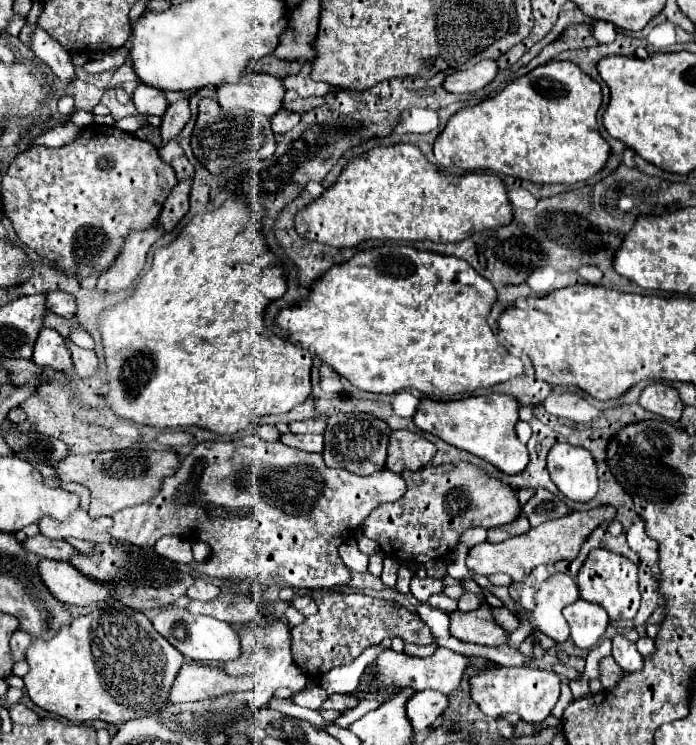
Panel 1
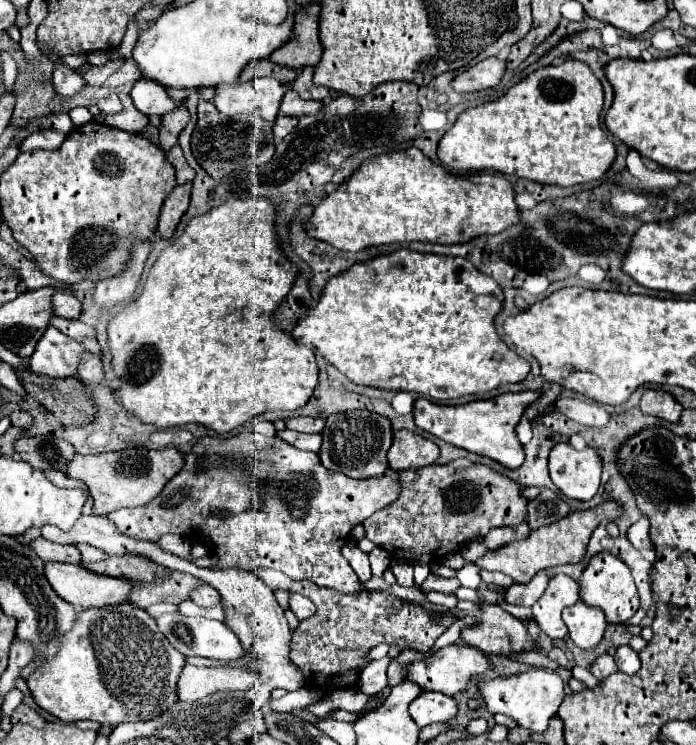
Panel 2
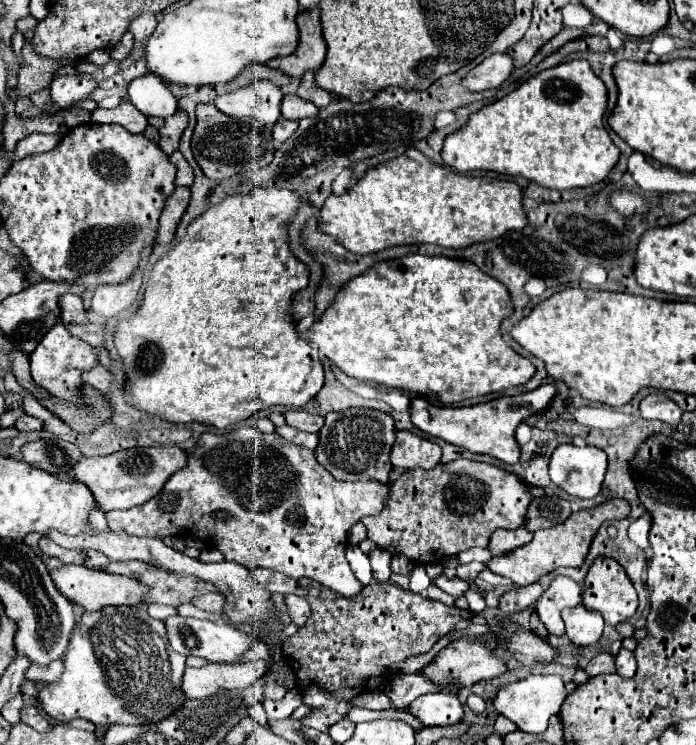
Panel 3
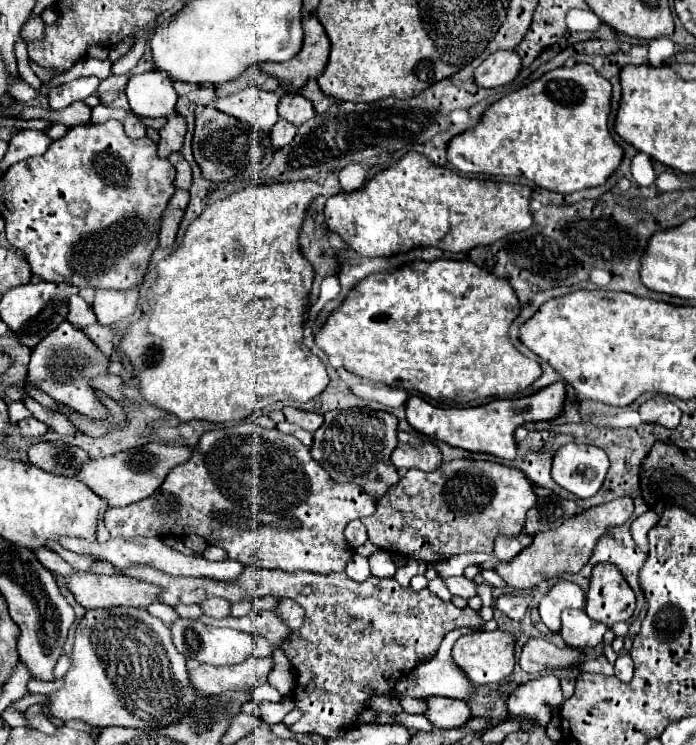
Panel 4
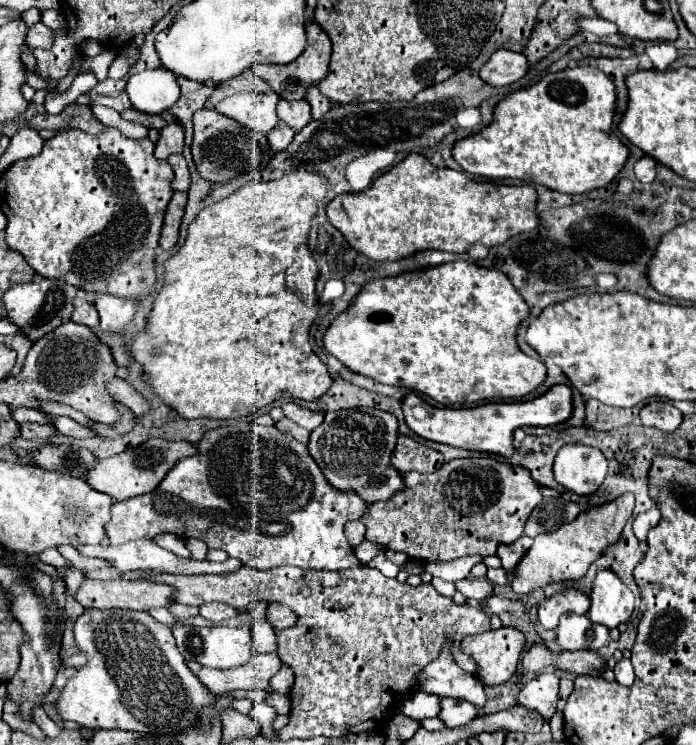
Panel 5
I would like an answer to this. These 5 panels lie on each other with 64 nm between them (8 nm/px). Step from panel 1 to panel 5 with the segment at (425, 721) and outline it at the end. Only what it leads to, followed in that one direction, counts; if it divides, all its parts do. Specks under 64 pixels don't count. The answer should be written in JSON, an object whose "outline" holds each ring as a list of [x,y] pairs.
{"outline":[[[442,698],[442,710],[440,710],[440,718],[446,722],[446,728],[458,728],[468,724],[470,720],[474,720],[480,714],[480,710],[466,702],[466,700],[458,700],[458,698]]]}

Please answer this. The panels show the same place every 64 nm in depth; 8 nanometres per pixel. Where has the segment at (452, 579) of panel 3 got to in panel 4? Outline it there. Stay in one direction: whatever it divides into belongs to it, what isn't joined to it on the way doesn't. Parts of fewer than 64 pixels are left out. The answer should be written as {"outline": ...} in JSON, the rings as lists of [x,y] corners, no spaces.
{"outline":[[[460,576],[460,578],[444,578],[450,592],[454,596],[462,596],[462,598],[472,598],[476,596],[476,582],[474,580],[468,580],[466,576]]]}

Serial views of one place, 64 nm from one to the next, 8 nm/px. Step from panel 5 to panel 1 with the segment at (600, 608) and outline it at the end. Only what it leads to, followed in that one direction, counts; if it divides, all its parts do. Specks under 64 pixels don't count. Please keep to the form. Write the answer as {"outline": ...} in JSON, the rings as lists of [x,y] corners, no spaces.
{"outline":[[[592,550],[580,568],[578,574],[578,588],[580,598],[600,604],[612,622],[618,620],[632,620],[640,606],[640,592],[638,592],[638,568],[624,556],[608,552],[608,550]]]}

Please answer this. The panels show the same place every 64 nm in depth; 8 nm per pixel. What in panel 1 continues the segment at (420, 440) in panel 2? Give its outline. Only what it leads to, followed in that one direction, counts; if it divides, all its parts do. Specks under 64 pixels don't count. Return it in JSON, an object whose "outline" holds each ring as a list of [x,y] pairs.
{"outline":[[[396,430],[390,434],[386,468],[392,472],[420,470],[430,464],[436,454],[436,446],[424,436],[410,430]]]}

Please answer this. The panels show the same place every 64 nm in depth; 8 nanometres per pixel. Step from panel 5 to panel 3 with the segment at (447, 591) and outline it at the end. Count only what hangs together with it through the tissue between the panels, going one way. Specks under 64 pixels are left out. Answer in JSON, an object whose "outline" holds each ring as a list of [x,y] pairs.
{"outline":[[[430,584],[430,586],[428,586],[426,596],[428,596],[428,598],[432,598],[432,600],[440,600],[440,602],[444,602],[444,604],[448,604],[448,606],[452,606],[452,604],[454,604],[454,598],[452,598],[452,596],[448,596],[444,590],[436,588],[436,584]]]}

